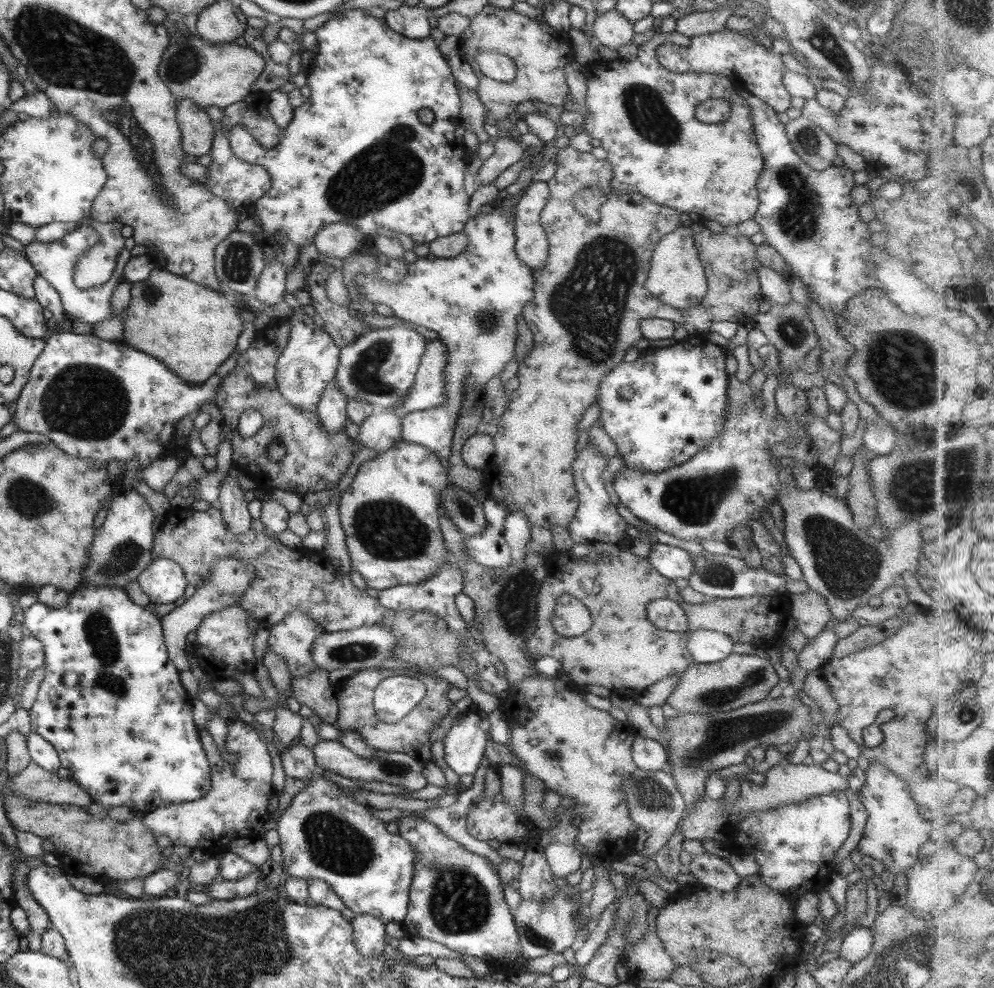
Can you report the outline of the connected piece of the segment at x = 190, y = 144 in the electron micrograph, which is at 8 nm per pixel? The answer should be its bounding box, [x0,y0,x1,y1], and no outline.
[174,100,213,156]

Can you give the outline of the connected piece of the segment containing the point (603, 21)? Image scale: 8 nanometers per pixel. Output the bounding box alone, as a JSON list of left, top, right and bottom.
[592,9,634,51]

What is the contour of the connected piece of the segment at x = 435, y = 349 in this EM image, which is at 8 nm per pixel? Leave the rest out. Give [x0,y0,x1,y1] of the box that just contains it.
[389,338,446,418]

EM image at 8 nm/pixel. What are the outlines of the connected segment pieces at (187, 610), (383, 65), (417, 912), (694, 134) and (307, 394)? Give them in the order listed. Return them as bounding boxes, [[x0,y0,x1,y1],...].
[[159,557,255,672],[228,9,471,272],[396,813,529,972],[583,31,762,226],[274,292,340,412]]

